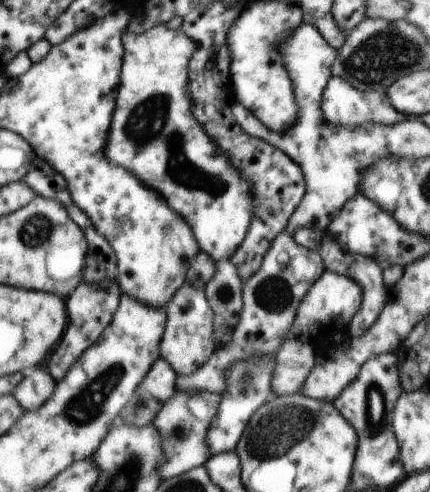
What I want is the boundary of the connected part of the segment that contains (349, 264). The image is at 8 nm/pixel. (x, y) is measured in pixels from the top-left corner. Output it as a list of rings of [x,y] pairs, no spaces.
[[[315,227],[315,229],[298,229],[295,235],[293,235],[293,241],[305,249],[315,251],[321,258],[325,270],[352,278],[362,288],[361,307],[354,313],[354,317],[351,319],[346,333],[347,337],[351,338],[358,338],[362,333],[365,333],[369,327],[376,322],[377,316],[380,314],[380,311],[387,301],[388,289],[384,286],[382,280],[383,269],[368,257],[363,257],[362,255],[344,250],[343,247],[333,239],[333,236],[327,229],[320,230],[317,227]]]

